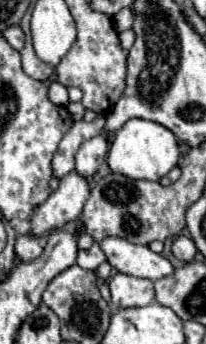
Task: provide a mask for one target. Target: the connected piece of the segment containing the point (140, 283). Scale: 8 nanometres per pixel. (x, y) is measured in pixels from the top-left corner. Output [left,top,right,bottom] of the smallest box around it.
[108,273,154,309]

